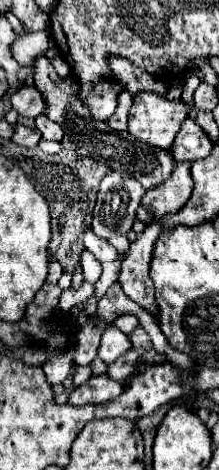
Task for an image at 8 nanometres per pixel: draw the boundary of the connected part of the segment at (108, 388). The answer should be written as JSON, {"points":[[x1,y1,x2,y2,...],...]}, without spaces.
{"points":[[101,374,101,376,91,376,85,384,75,388,69,396,69,402,75,406,99,404,99,402,115,400,121,392,123,392,123,386,119,382,115,382,107,374]]}

